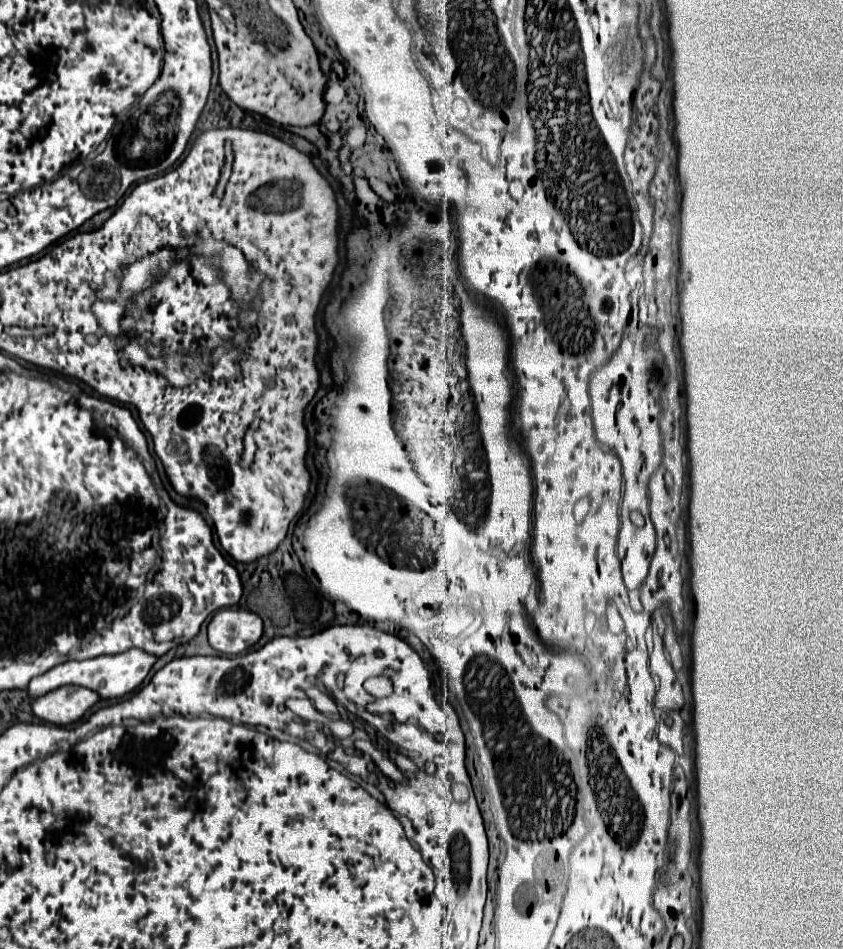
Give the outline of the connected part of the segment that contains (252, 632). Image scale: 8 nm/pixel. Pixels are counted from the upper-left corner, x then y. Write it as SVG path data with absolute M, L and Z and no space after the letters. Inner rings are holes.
M221 609L209 621L209 645L225 655L241 655L251 649L261 633L263 621L251 611Z

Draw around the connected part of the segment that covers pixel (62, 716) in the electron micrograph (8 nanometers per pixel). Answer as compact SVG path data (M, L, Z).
M67 685L49 691L33 701L33 713L53 725L71 725L79 721L95 703L99 695L87 687Z

